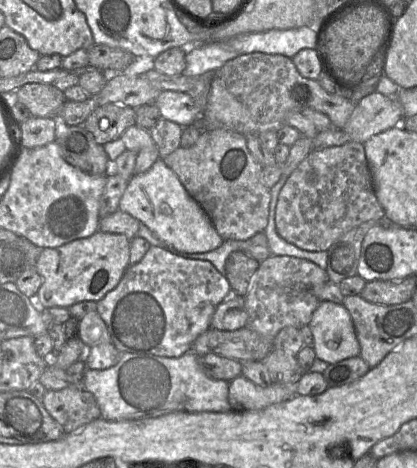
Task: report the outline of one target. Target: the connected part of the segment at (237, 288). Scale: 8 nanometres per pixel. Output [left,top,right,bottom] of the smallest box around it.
[225,251,260,297]

